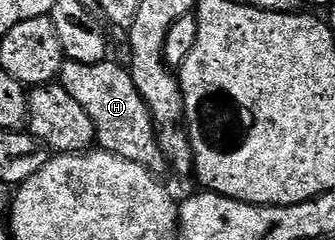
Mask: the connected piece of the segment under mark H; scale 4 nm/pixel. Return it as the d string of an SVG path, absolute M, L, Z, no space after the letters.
M112 59L93 65L65 60L58 81L70 95L74 95L74 99L78 99L78 103L82 103L82 107L86 107L86 115L90 115L94 123L96 139L103 152L117 153L122 159L130 159L157 175L165 172L166 162L160 144L156 142L156 125L125 66L123 69L115 65Z

